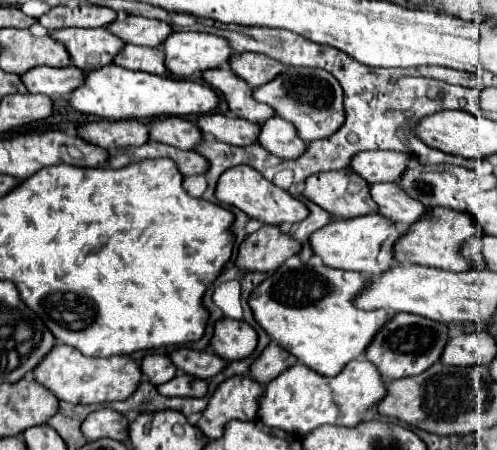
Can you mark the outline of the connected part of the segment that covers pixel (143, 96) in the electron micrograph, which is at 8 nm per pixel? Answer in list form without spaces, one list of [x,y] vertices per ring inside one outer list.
[[[117,64],[103,66],[101,70],[87,72],[85,86],[77,88],[71,98],[71,106],[79,112],[113,120],[151,120],[159,116],[203,116],[211,114],[219,106],[219,96],[207,84],[191,80],[177,80],[171,76],[155,76],[149,72],[135,72]]]

